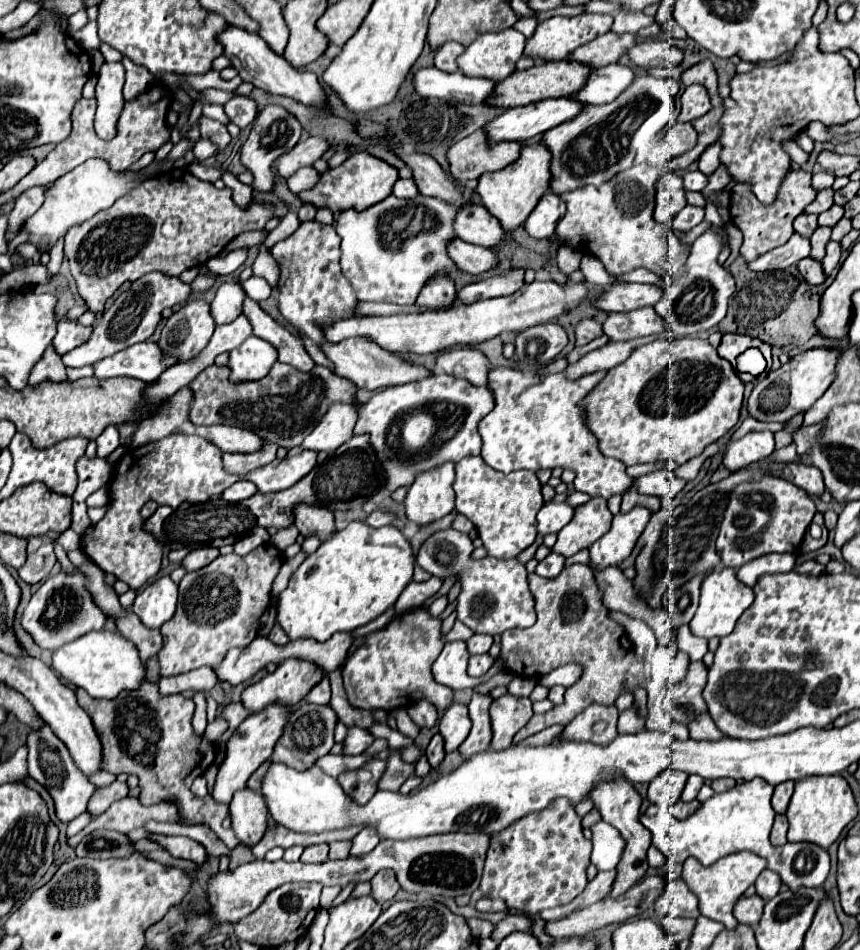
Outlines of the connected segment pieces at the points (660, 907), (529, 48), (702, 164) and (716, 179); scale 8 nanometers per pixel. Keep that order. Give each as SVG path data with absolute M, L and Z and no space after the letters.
M673 873L665 875L667 887L663 895L657 899L657 913L659 917L671 915L671 917L689 917L697 919L699 909L697 909L697 897L687 889L685 881Z
M583 13L577 17L549 17L537 25L533 37L525 45L525 55L531 55L539 61L567 59L567 55L571 55L577 47L607 33L611 25L613 25L613 15L601 15L601 13Z
M715 143L715 145L707 147L707 151L701 155L701 159L699 159L699 171L703 175L709 177L719 167L719 151L721 151L721 147L719 147L719 143Z
M721 165L721 167L709 177L709 183L701 189L701 195L703 195L705 199L709 199L709 201L715 203L715 195L717 195L721 189L725 189L725 187L729 185L729 181L731 181L731 177L729 177L727 169Z

